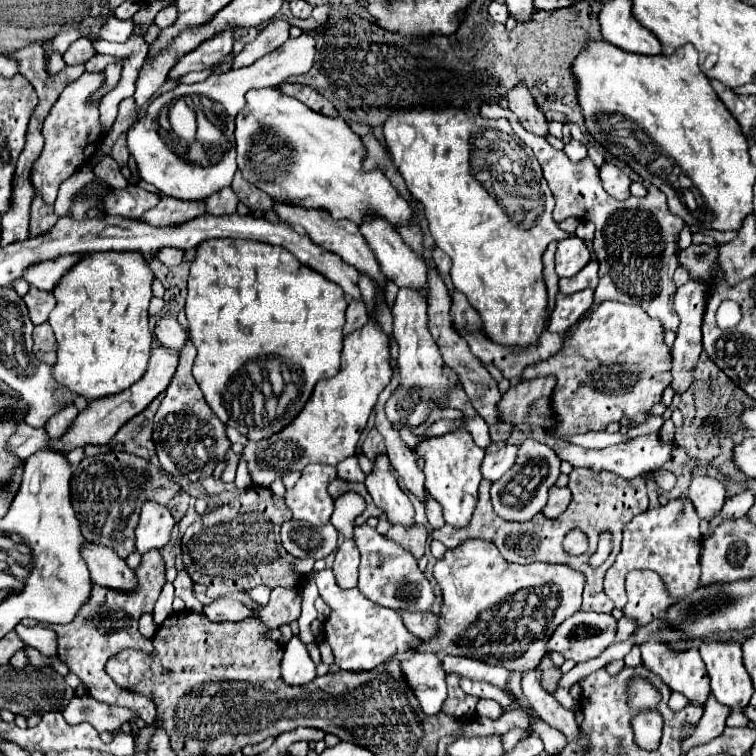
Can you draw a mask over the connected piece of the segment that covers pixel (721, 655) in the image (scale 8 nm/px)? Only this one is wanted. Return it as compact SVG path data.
M703 640L699 644L699 652L707 666L711 688L719 702L721 702L721 682L751 682L743 666L741 646L737 640L727 640L727 642Z

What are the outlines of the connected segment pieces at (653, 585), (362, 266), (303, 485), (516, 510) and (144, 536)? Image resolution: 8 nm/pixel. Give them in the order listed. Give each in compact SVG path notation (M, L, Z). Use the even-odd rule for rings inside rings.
M633 570L627 574L625 584L629 602L623 608L623 614L639 620L639 626L649 624L653 618L661 618L669 606L681 600L669 594L663 578L655 572Z
M275 202L273 206L273 212L283 218L285 224L289 226L295 226L295 224L301 224L305 230L307 230L307 236L311 240L315 240L319 246L323 246L325 250L331 250L335 254L339 254L347 264L355 266L357 270L367 270L367 274L371 274L373 278L379 278L379 282L385 282L387 278L381 274L379 270L379 264L375 260L375 256L371 254L367 242L363 240L363 236L359 234L359 228L351 222L351 220L345 220L345 218L333 218L327 210L323 208L305 208L305 206L295 206L295 204L285 204L285 202Z
M309 464L293 488L285 494L285 504L291 508L293 518L309 524L327 524L333 514L333 498L327 486L337 478L335 466Z
M531 438L525 440L519 448L515 466L507 474L503 474L503 478L491 484L491 502L495 512L503 520L515 520L515 522L531 520L545 506L547 490L557 482L559 464L561 458L547 444L541 444Z
M145 502L141 508L141 518L135 528L135 546L139 554L151 548L163 548L171 540L171 530L175 520L167 506L159 502Z

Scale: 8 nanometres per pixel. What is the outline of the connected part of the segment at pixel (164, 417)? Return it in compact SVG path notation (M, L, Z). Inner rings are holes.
M187 340L187 346L181 352L179 366L175 370L175 376L155 414L153 442L157 448L161 468L165 472L169 472L175 480L201 482L213 476L215 466L223 460L231 442L225 436L225 424L219 422L219 418L215 418L211 406L207 406L207 400L191 374L193 360L195 360L195 346L191 344L191 340Z

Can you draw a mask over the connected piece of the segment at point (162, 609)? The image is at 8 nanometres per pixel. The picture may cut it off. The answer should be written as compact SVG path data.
M165 584L161 596L159 596L157 604L155 604L155 610L153 610L153 618L155 618L157 624L165 622L165 618L169 618L173 614L173 608L171 608L173 598L175 598L173 596L173 584Z

